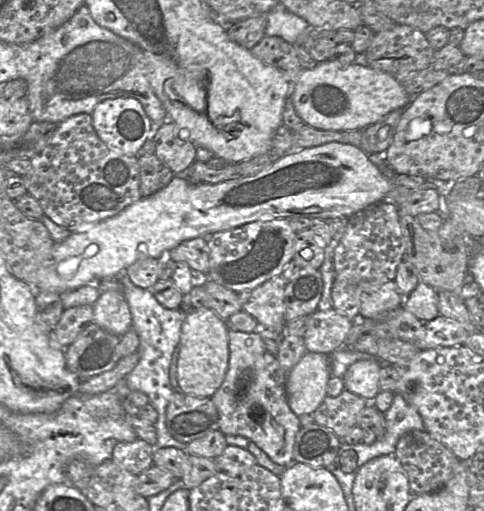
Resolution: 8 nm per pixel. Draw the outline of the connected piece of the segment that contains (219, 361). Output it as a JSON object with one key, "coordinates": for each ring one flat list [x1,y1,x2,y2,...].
{"coordinates":[[209,308,193,309,183,320,179,343,177,380,179,390,196,398,211,398,225,379,229,361,229,329,226,320]]}

